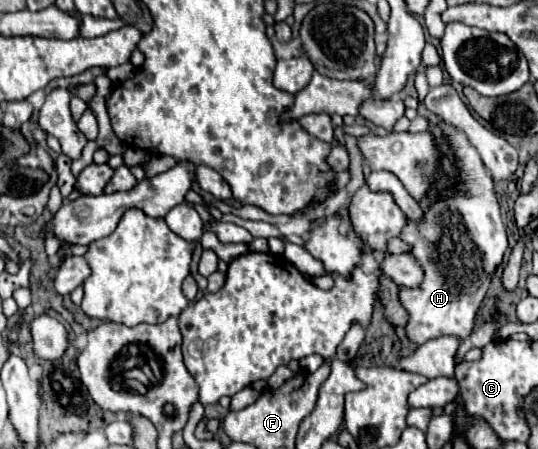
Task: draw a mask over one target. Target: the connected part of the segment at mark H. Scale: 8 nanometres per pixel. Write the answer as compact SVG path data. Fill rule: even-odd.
M448 123L442 125L442 131L448 139L448 145L456 153L460 183L452 193L442 195L430 207L424 223L418 225L408 221L400 235L400 239L412 245L410 253L422 263L426 275L418 289L400 287L400 301L410 313L406 333L410 341L418 345L440 335L456 335L464 339L472 333L476 311L486 295L496 267L502 263L504 251L508 249L500 209L492 191L492 179L486 175L480 155L462 131L454 129ZM464 253L470 253L474 255L474 259L480 259L482 271L460 267L460 255Z

